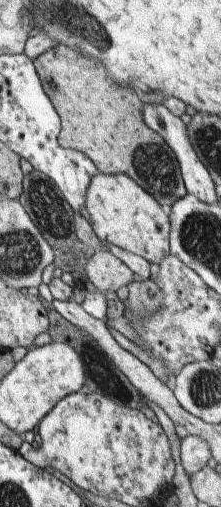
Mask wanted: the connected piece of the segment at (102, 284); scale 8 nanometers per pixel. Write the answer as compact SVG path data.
M104 249L95 252L84 269L89 281L104 293L117 291L139 279L122 260Z

